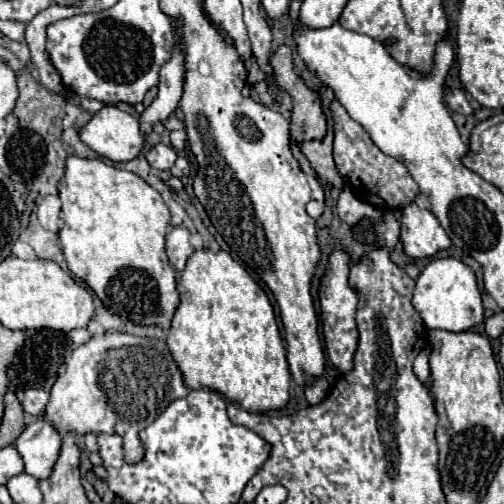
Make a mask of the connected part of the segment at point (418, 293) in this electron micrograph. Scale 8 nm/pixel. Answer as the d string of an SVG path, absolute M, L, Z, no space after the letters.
M453 257L435 259L421 271L413 291L413 307L421 315L427 329L445 329L461 333L483 323L485 319L481 291L477 287L475 273L471 271L471 267Z

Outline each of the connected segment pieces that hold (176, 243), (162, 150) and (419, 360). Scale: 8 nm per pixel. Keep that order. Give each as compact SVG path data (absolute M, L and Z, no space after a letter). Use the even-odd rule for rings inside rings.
M171 227L167 233L167 257L177 273L185 269L185 261L193 253L189 237L191 235L185 227Z
M153 145L147 151L147 161L155 171L169 171L177 161L177 153L169 145Z
M423 349L417 357L415 357L415 375L425 383L431 375L431 367L429 367L429 349Z

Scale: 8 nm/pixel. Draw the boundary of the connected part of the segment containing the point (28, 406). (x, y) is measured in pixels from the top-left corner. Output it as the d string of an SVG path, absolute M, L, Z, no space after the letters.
M27 389L23 397L23 409L31 417L41 417L49 403L49 393L43 389Z

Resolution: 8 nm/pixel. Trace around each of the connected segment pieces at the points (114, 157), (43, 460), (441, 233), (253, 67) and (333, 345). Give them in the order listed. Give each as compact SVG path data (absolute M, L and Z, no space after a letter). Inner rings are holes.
M117 107L95 113L81 131L81 141L111 161L131 161L145 149L139 121Z
M35 419L19 435L15 447L25 461L25 473L35 479L47 479L57 461L61 437L49 419Z
M409 203L401 209L401 243L403 251L413 259L433 257L437 251L447 249L451 239L445 229L439 225L437 217L429 209Z
M252 56L247 63L247 82L255 84L266 79L266 75L259 69L255 58Z
M333 251L329 257L329 269L321 279L319 303L321 303L321 323L327 355L329 361L341 373L349 373L353 369L353 353L357 349L357 327L355 327L357 293L347 285L347 275L349 275L349 255L343 251Z

